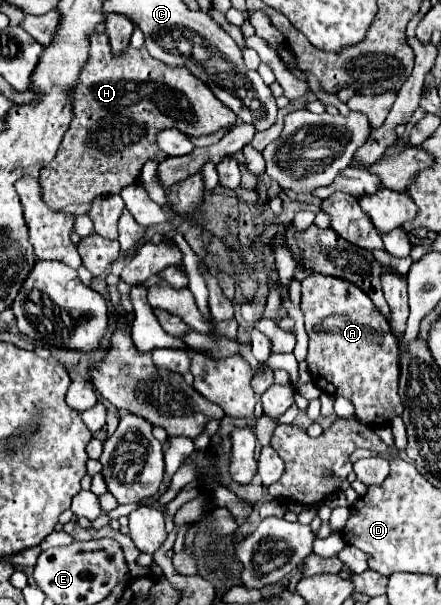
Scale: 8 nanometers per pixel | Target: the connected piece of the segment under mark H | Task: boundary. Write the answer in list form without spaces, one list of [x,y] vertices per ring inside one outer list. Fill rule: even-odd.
[[[103,32],[93,34],[89,40],[89,60],[73,90],[75,116],[57,156],[39,174],[45,204],[55,210],[69,204],[85,204],[97,196],[119,194],[125,186],[139,180],[147,160],[165,160],[165,154],[153,142],[161,126],[173,126],[189,136],[207,136],[237,124],[237,116],[183,66],[169,68],[157,62],[145,46],[113,56],[109,38]]]

